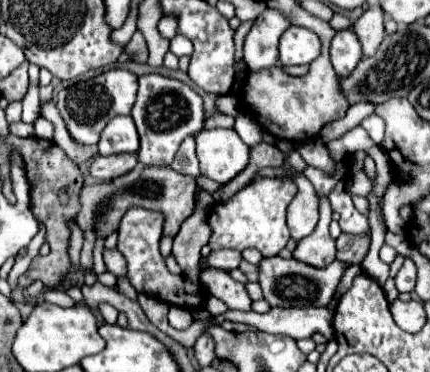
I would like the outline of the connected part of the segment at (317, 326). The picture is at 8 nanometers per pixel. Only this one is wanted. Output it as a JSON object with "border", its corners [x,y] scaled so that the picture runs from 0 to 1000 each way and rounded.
{"border":[[[630,828],[616,844],[602,839],[523,839],[528,860],[579,871],[626,898],[658,898],[686,914],[719,909],[742,892],[770,914],[774,903],[774,839],[765,828]]]}

